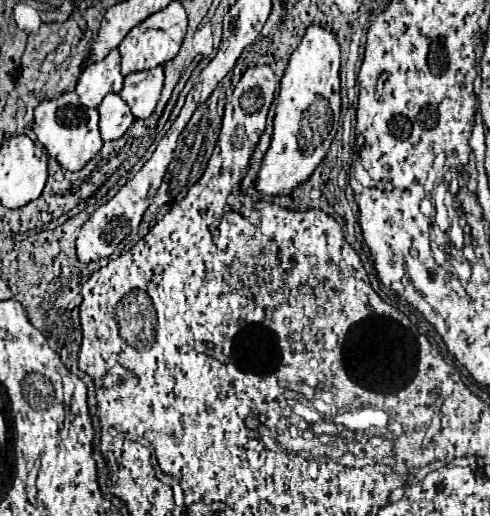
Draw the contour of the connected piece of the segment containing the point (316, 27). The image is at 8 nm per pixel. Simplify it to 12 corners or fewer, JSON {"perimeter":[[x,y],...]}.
{"perimeter":[[310,24],[256,190],[292,192],[340,124],[340,42]]}

